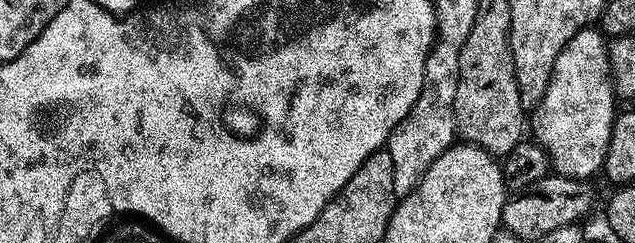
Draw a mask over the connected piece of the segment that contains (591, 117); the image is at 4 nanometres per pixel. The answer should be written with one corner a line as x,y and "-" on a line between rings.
599,29
579,30
558,52
554,68
550,72
550,84
546,94
530,114
530,134
534,141
548,153
551,169
562,178
591,179
591,174
599,175
608,155
608,145
612,135
612,125
618,113
617,95
612,85
612,70
608,67
608,48
604,34

